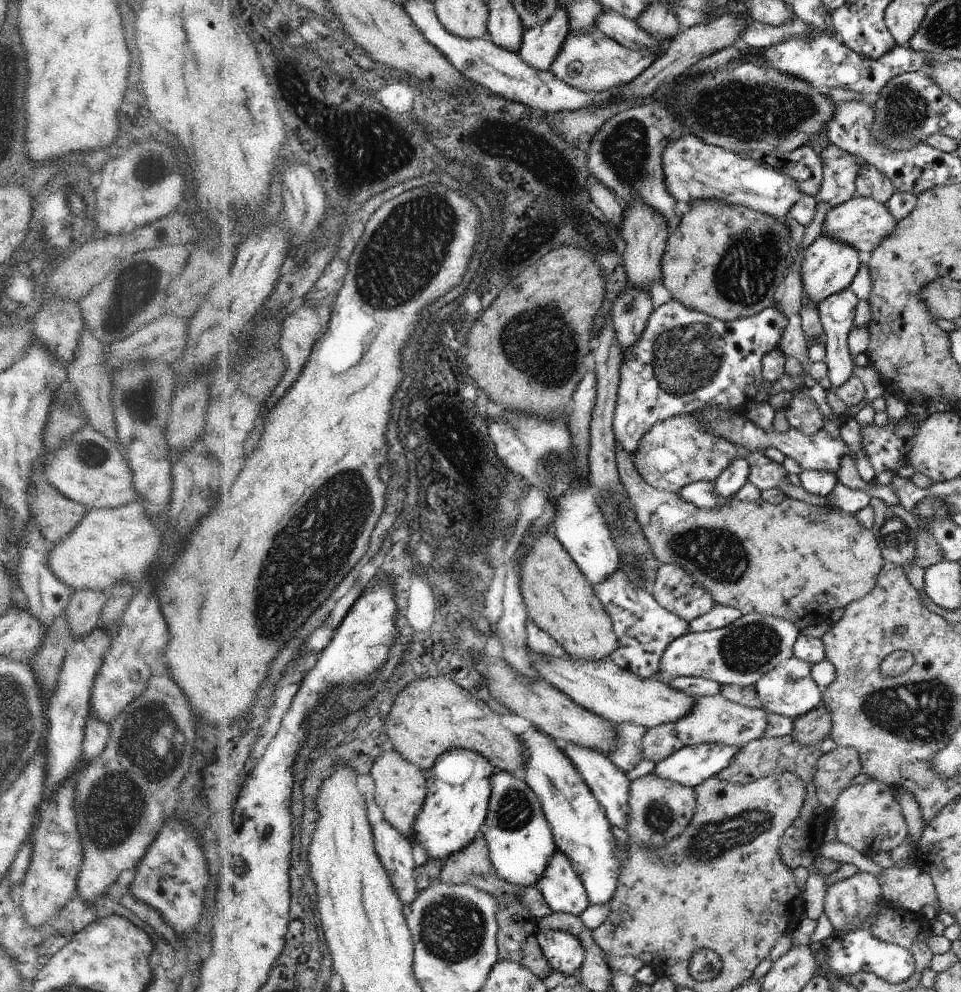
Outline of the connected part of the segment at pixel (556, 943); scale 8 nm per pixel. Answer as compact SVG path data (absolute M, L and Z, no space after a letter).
M549 929L538 931L539 945L556 972L576 974L584 962L582 942L570 932Z

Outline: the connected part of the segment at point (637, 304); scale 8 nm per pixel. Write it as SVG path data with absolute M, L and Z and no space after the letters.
M627 285L612 306L612 324L618 336L622 353L626 354L644 333L648 318L654 310L650 288L632 288Z

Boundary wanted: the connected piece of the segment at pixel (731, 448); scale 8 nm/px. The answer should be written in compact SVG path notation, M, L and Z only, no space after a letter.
M692 412L668 417L644 434L634 464L650 486L677 493L692 482L715 480L736 458L753 457L746 448L710 434L706 426L700 426L702 422L696 416Z

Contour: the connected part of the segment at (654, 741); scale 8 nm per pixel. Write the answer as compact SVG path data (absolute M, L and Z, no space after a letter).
M668 722L668 724L649 728L643 738L644 757L656 763L662 762L671 754L678 752L683 746L684 742L676 736L676 722Z

